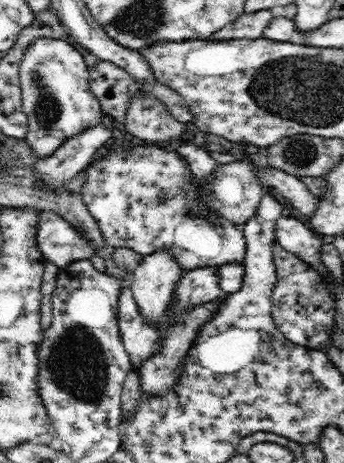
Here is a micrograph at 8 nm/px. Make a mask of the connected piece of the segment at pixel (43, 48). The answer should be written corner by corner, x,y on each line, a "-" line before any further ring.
53,38
33,41
20,60
19,76
22,109
28,118
25,141
33,147
37,158
49,156
74,134
100,121
102,106
91,93
87,63
73,43

